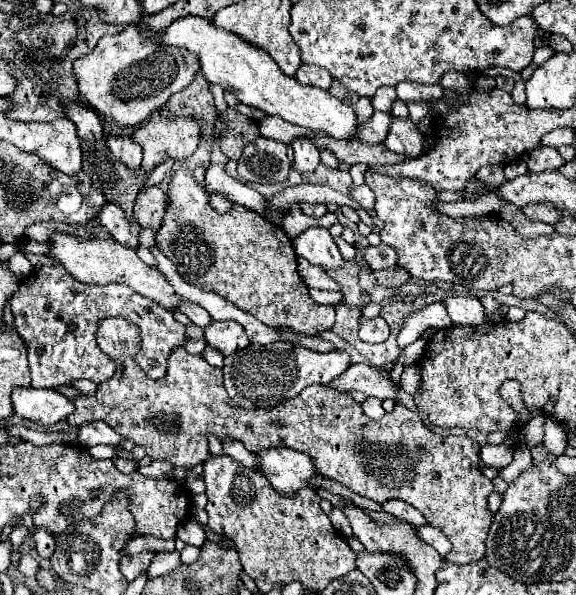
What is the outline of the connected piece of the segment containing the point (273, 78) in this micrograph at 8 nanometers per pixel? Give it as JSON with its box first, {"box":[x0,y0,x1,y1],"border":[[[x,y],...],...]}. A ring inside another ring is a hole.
{"box":[161,17,361,139],"border":[[[181,17],[173,21],[173,25],[169,25],[167,31],[161,35],[161,43],[187,47],[199,57],[203,77],[209,83],[217,83],[225,91],[235,93],[237,99],[245,105],[257,107],[267,115],[279,115],[287,123],[313,131],[323,131],[335,139],[357,139],[357,129],[361,127],[361,121],[347,103],[333,97],[329,91],[301,85],[293,77],[283,75],[277,63],[265,51],[245,43],[241,37],[235,37],[225,29],[215,27],[207,19]]]}

